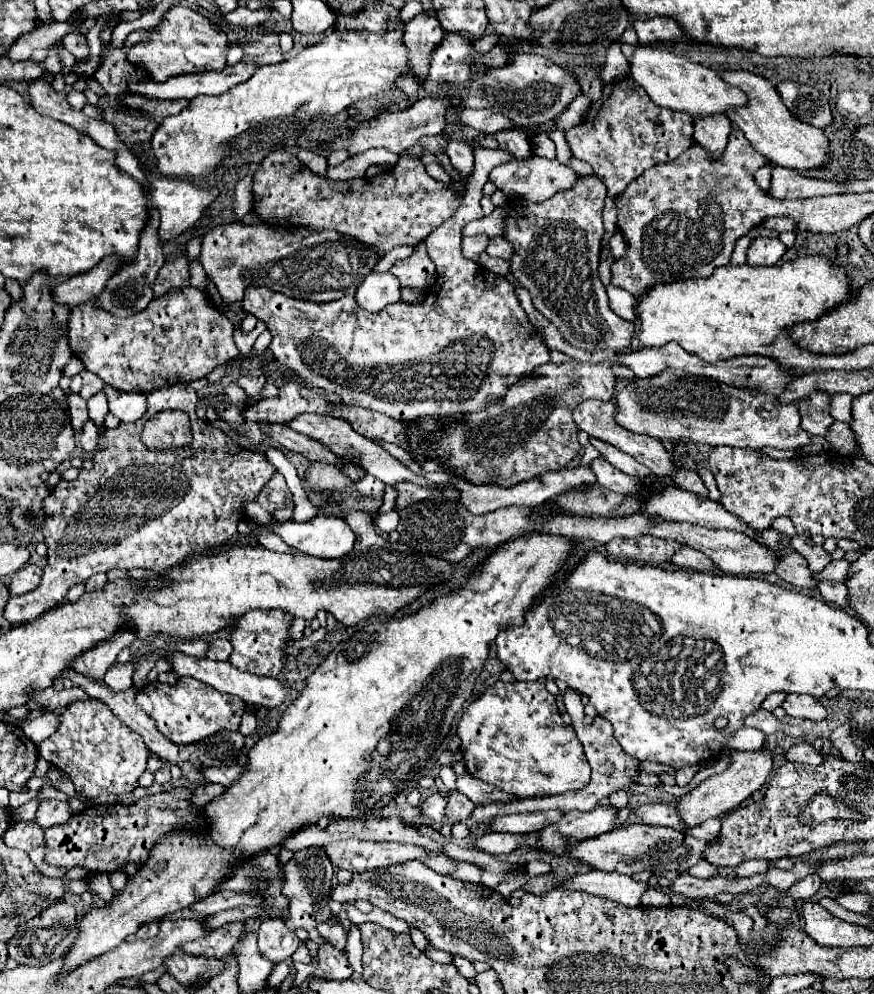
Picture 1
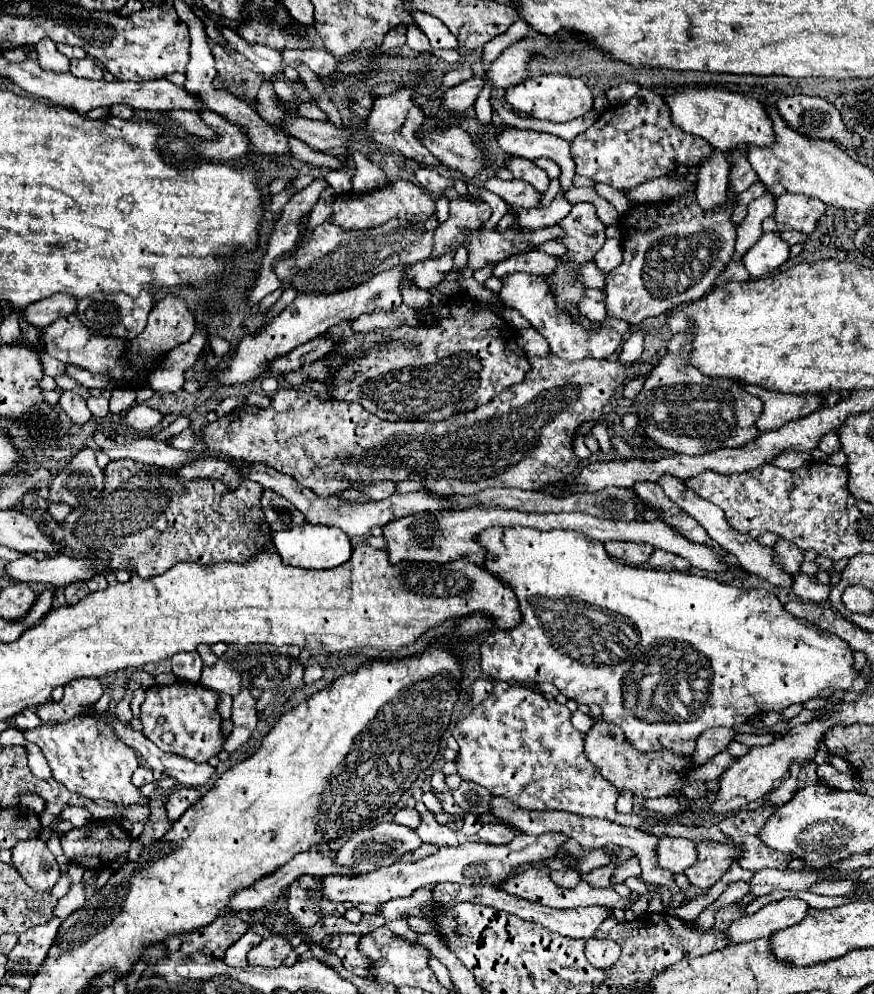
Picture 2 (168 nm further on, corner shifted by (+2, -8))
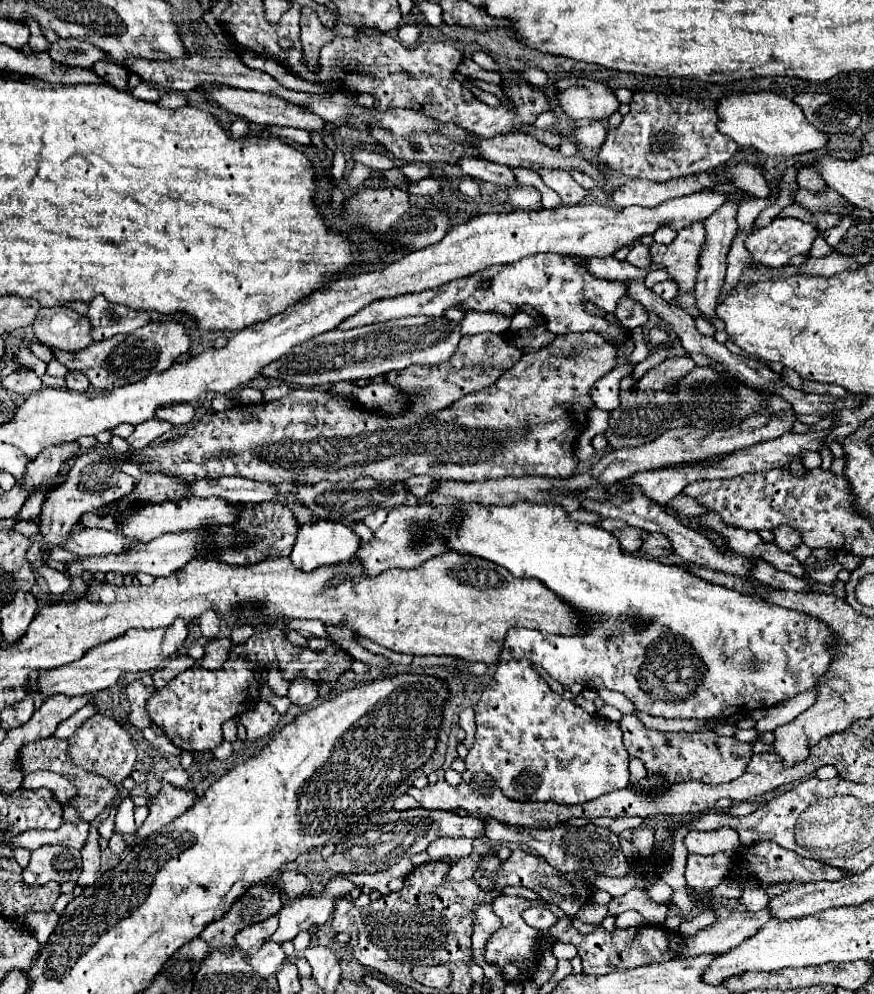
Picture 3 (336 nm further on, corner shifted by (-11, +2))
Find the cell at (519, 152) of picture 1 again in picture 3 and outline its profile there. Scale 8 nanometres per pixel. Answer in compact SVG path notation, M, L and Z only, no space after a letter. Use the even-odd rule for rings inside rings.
M545 169L543 173L539 173L543 183L547 187L551 187L565 205L579 205L585 197L587 197L587 191L577 185L573 181L573 177L569 173L563 173L563 171L551 171L551 169Z

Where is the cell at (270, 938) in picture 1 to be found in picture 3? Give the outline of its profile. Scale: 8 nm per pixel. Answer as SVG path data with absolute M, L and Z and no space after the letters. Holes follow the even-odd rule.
M263 943L263 947L257 951L257 955L251 955L247 963L253 967L253 971L261 977L269 977L281 969L285 961L285 953L281 945L275 943Z

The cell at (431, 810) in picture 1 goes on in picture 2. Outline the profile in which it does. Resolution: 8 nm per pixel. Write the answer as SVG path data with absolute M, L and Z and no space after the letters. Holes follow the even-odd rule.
M400 809L396 815L394 815L394 821L400 823L400 825L408 825L410 829L416 829L420 825L420 813L416 809Z

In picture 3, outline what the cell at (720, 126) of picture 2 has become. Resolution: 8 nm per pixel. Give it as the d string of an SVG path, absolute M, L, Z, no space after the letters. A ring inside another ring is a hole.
M771 91L729 95L717 103L717 115L717 125L723 135L729 135L739 147L755 147L767 157L791 157L809 151L821 151L829 143L829 137L805 119L801 109L791 99Z

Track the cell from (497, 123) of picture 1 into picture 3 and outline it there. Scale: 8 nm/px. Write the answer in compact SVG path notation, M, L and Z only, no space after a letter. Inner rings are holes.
M591 123L591 125L587 125L587 127L579 127L579 129L575 131L573 139L575 139L579 145L583 145L583 147L593 149L593 147L603 145L605 135L607 135L607 129L605 129L601 123Z

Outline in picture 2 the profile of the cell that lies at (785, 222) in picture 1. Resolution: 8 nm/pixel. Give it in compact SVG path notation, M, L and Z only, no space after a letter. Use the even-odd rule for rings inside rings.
M786 193L778 197L776 203L778 207L776 207L774 219L780 225L786 225L794 231L802 231L806 235L814 231L818 217L822 217L822 213L826 211L826 205L822 205L820 199L806 197L806 195L794 195L794 193Z

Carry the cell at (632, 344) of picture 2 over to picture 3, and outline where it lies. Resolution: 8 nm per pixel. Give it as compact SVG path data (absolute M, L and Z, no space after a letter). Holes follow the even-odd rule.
M619 365L617 369L613 369L611 373L607 373L603 379L599 379L589 395L593 401L593 409L605 409L605 411L613 411L619 405L619 381L629 375L633 371L631 365Z

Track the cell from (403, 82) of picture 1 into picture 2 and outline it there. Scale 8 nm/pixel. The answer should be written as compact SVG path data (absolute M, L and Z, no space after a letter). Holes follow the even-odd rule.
M392 29L392 31L388 31L386 37L384 37L384 41L382 41L382 45L380 45L380 53L382 53L384 57L390 57L390 55L394 55L394 51L396 51L398 47L402 47L404 43L406 43L406 35L400 33L398 29Z

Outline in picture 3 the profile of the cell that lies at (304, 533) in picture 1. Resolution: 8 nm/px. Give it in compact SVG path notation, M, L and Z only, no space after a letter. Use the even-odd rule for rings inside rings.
M313 521L299 527L291 561L301 571L315 571L325 565L349 563L361 539L351 527L333 521Z

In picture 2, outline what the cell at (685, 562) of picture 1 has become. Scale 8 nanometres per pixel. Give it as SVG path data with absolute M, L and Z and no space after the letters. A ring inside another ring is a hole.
M656 549L654 555L650 557L650 563L648 567L654 567L654 569L670 569L670 571L690 571L690 563L680 557L680 555L674 555L674 553L668 553L668 551L662 551L662 549Z

